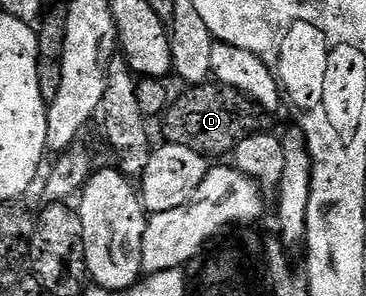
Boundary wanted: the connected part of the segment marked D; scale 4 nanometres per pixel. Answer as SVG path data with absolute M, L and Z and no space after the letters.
M210 80L199 86L188 87L184 92L186 94L178 98L176 95L170 101L169 109L165 111L160 123L161 134L165 137L162 139L170 146L191 148L191 152L202 154L207 160L221 160L224 154L225 157L232 155L239 140L262 129L262 111L235 88Z

